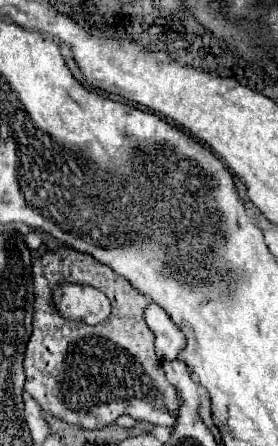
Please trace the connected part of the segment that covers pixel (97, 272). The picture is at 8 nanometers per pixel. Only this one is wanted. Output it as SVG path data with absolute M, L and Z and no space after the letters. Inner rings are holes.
M72 248L48 250L44 256L40 256L34 262L32 274L35 291L33 330L24 354L24 374L26 374L24 390L42 406L42 410L72 426L80 426L86 430L96 430L114 424L114 420L122 414L128 414L134 420L148 422L152 426L172 426L176 422L176 412L178 412L178 398L176 398L178 394L174 386L166 380L162 360L154 352L154 334L142 318L148 300L128 280L118 276L112 268ZM62 284L82 284L82 286L92 286L102 290L110 300L110 316L96 326L88 326L78 320L72 322L66 320L56 310L52 298L54 288Z

